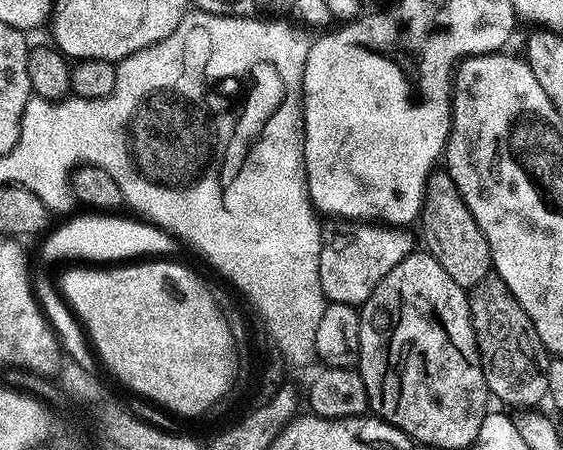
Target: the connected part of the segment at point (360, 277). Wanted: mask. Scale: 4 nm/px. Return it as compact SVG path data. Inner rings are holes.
M334 218L322 229L320 250L320 286L331 304L353 304L360 306L370 297L372 290L404 258L415 251L416 240L402 226L391 226L383 222L367 222Z

